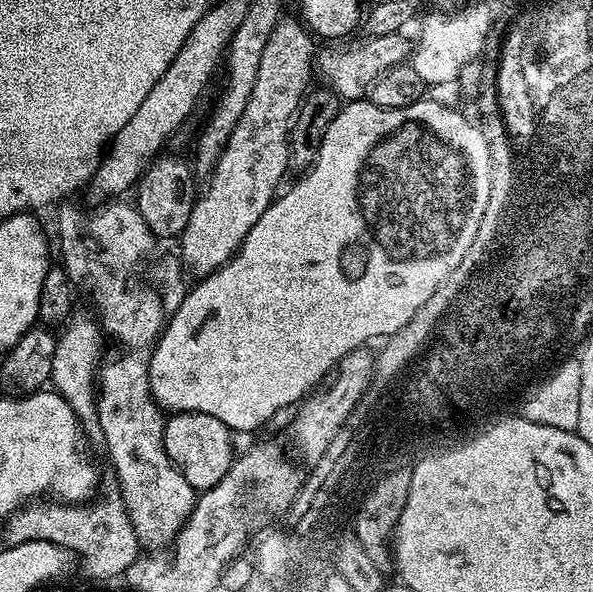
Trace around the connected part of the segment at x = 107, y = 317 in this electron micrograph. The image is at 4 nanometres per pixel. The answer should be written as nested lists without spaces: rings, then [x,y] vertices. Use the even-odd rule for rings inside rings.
[[[115,199],[110,203],[100,204],[92,213],[86,213],[75,205],[67,205],[71,203],[60,204],[59,249],[63,252],[61,264],[69,279],[99,304],[97,317],[102,328],[108,334],[111,332],[123,344],[123,350],[116,357],[108,356],[105,364],[98,370],[98,430],[103,433],[103,441],[107,444],[107,455],[115,468],[115,477],[119,480],[117,489],[123,498],[140,546],[147,551],[163,551],[183,530],[183,525],[195,506],[197,490],[185,483],[185,475],[177,471],[165,451],[165,413],[156,403],[149,383],[151,351],[159,339],[159,334],[163,332],[165,313],[163,317],[163,301],[159,298],[158,291],[142,285],[135,276],[139,273],[139,260],[154,251],[157,238],[149,231],[138,208],[134,204],[126,205],[125,202],[123,199]]]

